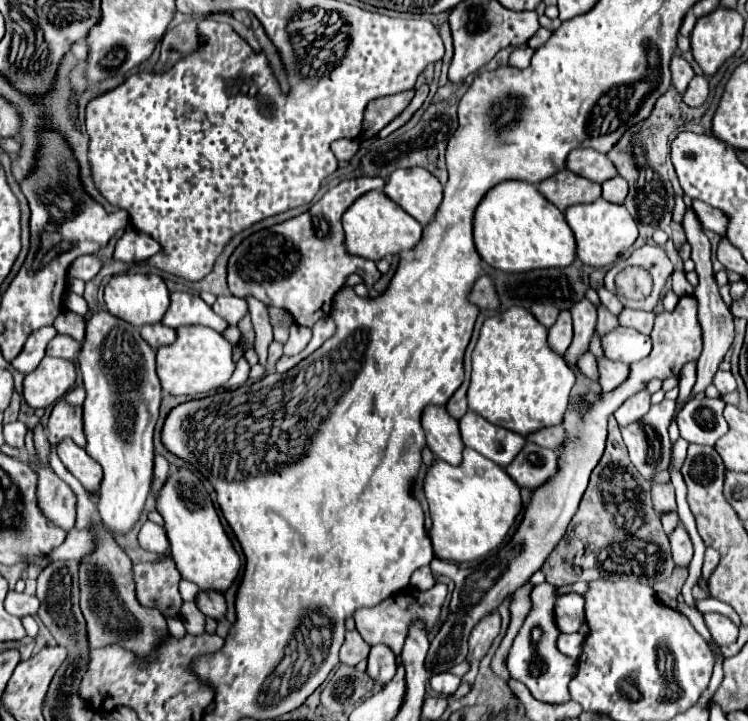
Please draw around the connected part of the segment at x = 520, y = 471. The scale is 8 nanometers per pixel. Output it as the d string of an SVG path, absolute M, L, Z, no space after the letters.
M525 443L521 453L513 459L513 463L505 469L519 487L537 489L541 483L547 483L553 475L557 475L559 453L539 447L535 443Z

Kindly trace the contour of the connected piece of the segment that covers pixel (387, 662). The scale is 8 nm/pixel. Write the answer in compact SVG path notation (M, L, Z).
M375 645L371 647L369 653L369 663L367 663L367 675L377 683L377 685L385 685L393 679L397 669L397 657L393 655L393 651L385 645Z

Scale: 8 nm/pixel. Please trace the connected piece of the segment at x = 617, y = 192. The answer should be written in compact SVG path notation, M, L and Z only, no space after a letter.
M619 175L603 183L603 199L607 199L609 203L619 203L621 205L627 197L627 191L629 191L627 181Z

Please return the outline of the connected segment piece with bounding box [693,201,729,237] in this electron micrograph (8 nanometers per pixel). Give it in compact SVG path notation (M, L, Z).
M693 201L693 211L695 211L697 219L701 221L703 229L709 229L709 231L713 231L713 233L717 233L721 237L725 235L729 219L727 219L727 215L723 211L717 211L717 209L713 209L711 205L707 205L703 201Z

